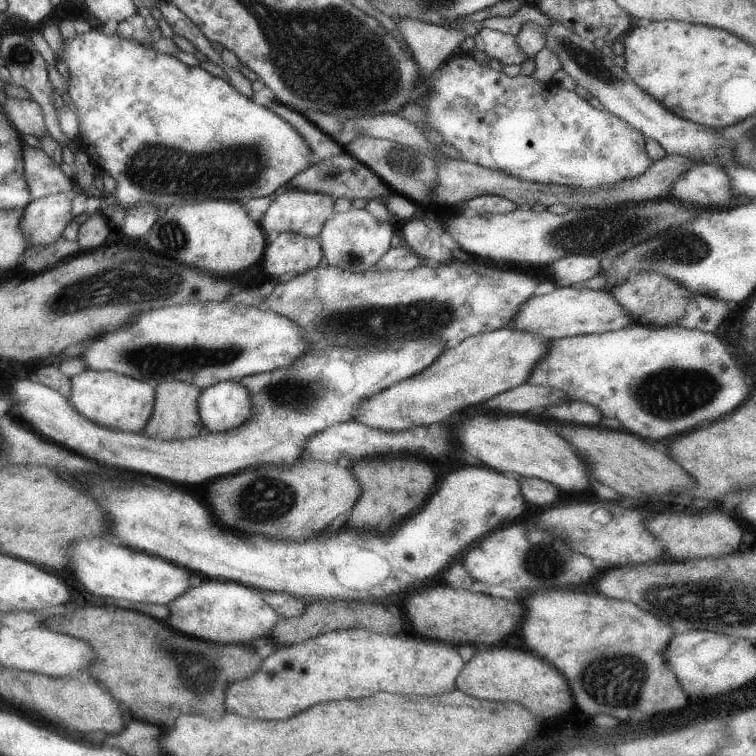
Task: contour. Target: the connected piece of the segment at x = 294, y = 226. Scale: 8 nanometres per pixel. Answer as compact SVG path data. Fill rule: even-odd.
M285 186L275 199L273 199L263 213L260 227L266 236L266 242L275 240L280 232L292 232L305 238L317 239L323 223L334 215L335 200L328 195L301 191Z

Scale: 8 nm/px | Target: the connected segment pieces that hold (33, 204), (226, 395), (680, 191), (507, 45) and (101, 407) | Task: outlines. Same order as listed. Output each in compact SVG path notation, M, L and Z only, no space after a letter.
M54 193L31 199L24 207L20 221L21 233L31 245L52 244L72 220L70 194Z
M220 381L201 390L197 407L204 431L221 433L250 418L250 395L237 381Z
M702 162L695 163L686 172L678 175L670 194L678 201L708 210L723 209L737 202L730 192L729 178L726 173L717 165Z
M482 28L472 40L476 50L484 52L489 59L495 59L502 65L520 65L528 59L526 53L519 49L515 36Z
M85 369L70 378L68 402L85 419L103 427L141 433L149 421L154 404L154 389L145 382L113 373Z

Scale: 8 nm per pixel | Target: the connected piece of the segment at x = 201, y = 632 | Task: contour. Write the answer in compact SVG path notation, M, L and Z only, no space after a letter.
M205 578L201 586L189 587L166 605L170 613L167 625L185 636L219 645L251 645L253 640L268 636L277 622L277 614L265 604L261 594L254 587Z

